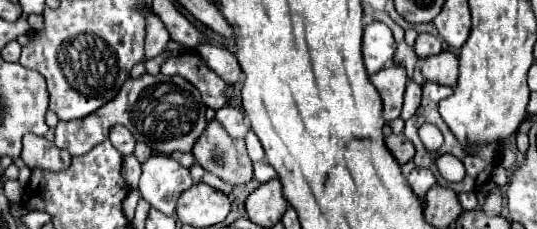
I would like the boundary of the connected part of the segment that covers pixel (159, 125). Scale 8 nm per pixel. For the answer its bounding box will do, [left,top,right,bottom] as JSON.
[55,75,207,155]

